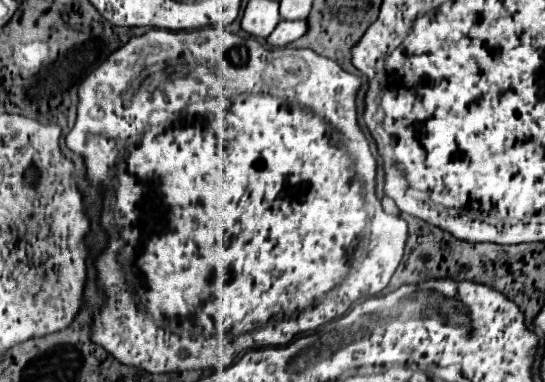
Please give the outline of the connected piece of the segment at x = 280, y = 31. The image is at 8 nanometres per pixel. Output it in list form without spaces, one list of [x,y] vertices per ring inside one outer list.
[[[282,20],[282,22],[276,26],[276,30],[268,36],[268,44],[270,44],[270,46],[278,46],[278,48],[288,46],[288,44],[292,44],[294,40],[298,40],[300,36],[304,36],[306,30],[308,30],[308,22],[306,22],[306,20],[294,20],[294,22]]]

